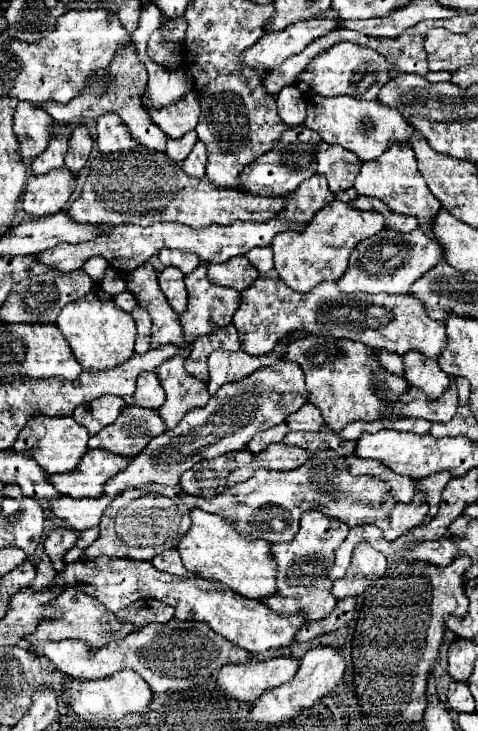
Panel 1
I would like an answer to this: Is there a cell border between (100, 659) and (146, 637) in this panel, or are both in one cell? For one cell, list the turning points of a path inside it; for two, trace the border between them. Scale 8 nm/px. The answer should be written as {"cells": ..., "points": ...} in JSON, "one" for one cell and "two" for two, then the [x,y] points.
{"cells":"one","points":[[123,649]]}

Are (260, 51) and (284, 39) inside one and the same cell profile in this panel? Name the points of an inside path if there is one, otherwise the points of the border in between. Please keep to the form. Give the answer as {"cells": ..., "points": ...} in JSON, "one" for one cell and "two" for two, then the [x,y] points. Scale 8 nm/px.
{"cells":"one","points":[[272,48]]}

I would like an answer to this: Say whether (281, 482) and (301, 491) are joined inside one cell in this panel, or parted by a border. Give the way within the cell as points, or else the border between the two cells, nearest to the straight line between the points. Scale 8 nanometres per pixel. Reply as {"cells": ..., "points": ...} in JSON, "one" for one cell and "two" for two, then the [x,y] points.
{"cells":"one","points":[[291,488]]}

